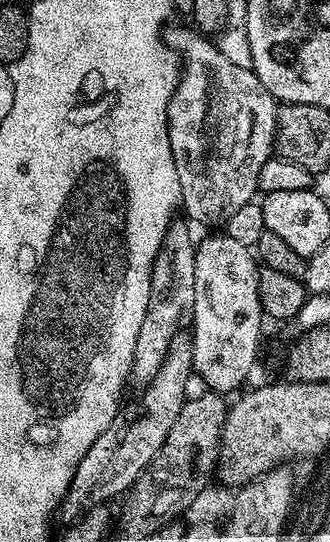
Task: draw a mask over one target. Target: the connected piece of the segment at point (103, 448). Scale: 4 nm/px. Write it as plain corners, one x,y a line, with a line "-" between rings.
181,329
170,341
170,349
158,371
143,384
144,392
133,403
125,402
121,406
114,421
106,425
102,437
98,437
98,441
90,445
86,457
82,457
70,489
64,495
64,502
58,508
61,516
79,517
88,508
107,504
107,499
127,492
132,482
148,468
150,461
154,461
158,449
162,449
162,441
166,441
178,413
182,413
184,400
189,398
188,378
193,378
193,375
192,337
187,330

